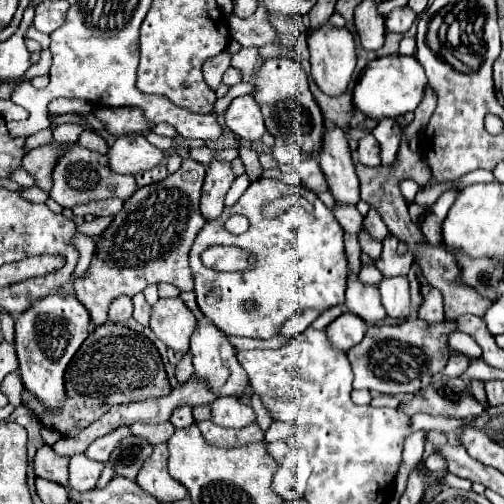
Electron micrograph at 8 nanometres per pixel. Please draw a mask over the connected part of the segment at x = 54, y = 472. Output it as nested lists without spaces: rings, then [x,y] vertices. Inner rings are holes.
[[[44,445],[36,451],[34,473],[38,477],[44,477],[44,479],[50,479],[50,481],[56,481],[56,483],[62,483],[64,487],[68,487],[66,467],[68,467],[68,459],[56,455],[50,445]]]

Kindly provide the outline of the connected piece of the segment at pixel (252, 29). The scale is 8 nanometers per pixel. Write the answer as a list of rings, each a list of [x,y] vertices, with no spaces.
[[[262,5],[258,7],[258,11],[252,17],[244,21],[230,21],[228,25],[230,25],[234,39],[242,47],[262,47],[262,45],[274,43],[276,39],[274,27],[266,23],[266,17],[262,15]]]

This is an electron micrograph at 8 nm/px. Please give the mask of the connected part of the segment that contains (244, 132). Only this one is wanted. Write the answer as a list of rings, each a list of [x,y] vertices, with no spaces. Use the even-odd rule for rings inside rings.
[[[254,95],[236,97],[226,109],[226,125],[246,141],[258,141],[266,133],[264,117]]]

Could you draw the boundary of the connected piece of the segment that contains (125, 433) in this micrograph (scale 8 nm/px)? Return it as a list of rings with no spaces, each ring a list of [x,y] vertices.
[[[122,425],[122,427],[114,429],[112,433],[96,439],[96,441],[86,449],[86,455],[88,455],[90,459],[96,459],[96,461],[108,461],[110,453],[114,451],[114,447],[116,447],[122,439],[126,439],[126,437],[130,437],[130,435],[132,435],[132,429],[130,429],[128,425]]]

